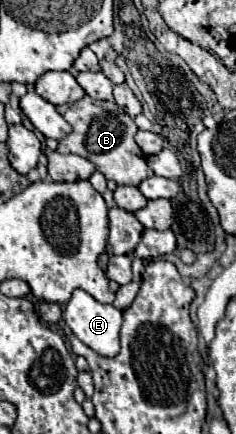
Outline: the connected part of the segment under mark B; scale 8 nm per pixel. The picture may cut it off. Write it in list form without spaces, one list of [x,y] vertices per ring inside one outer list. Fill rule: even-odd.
[[[83,97],[71,105],[59,105],[57,111],[71,123],[73,131],[65,139],[59,141],[57,153],[75,153],[91,163],[105,175],[105,179],[115,181],[117,185],[139,185],[143,179],[151,177],[153,171],[145,163],[145,155],[135,143],[137,125],[133,119],[123,113],[111,101],[97,101],[91,97]]]

